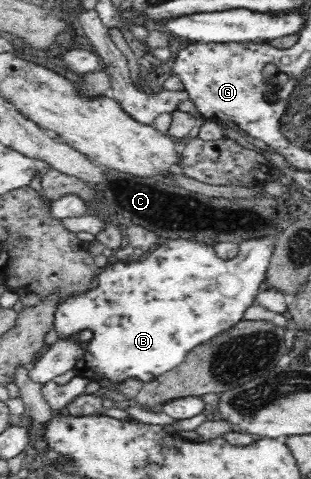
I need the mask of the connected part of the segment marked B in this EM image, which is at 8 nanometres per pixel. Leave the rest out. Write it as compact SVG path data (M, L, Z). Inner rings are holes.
M175 238L161 243L143 262L139 259L108 263L99 271L89 290L69 294L58 304L54 314L53 330L58 338L69 339L83 347L81 358L73 368L77 376L95 381L107 378L118 383L127 379L149 382L183 362L198 344L231 330L244 320L245 310L255 304L261 283L266 280L276 239L247 240L239 245L239 256L221 261L213 245ZM81 331L91 333L89 342L78 340Z

